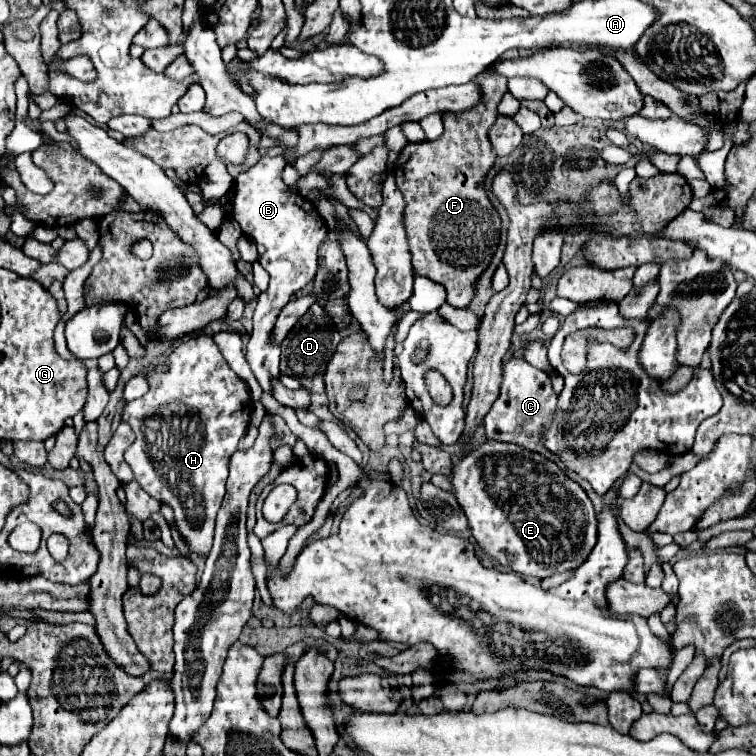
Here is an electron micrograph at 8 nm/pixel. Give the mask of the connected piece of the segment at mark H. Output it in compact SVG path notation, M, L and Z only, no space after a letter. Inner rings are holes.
M201 334L201 336L195 336L195 338L189 338L177 346L173 346L171 354L163 356L161 362L147 374L147 380L149 380L149 392L139 398L139 400L133 400L133 402L127 402L125 404L125 410L123 410L123 420L127 420L135 432L135 442L127 448L125 452L125 462L131 466L133 474L135 474L135 480L141 484L141 488L151 494L153 498L157 500L163 500L167 502L173 512L175 512L175 520L177 520L177 526L183 534L183 538L187 540L187 544L191 546L191 550L195 554L209 554L209 546L213 542L213 528L215 528L215 516L217 516L217 510L221 508L221 502L223 502L223 496L225 496L225 480L227 480L227 474L229 474L229 458L233 456L233 452L237 450L237 442L239 438L245 434L247 426L249 426L249 414L251 414L251 394L249 394L249 388L247 384L229 368L229 364L225 362L225 358L221 356L217 344L213 342L211 336L207 334Z

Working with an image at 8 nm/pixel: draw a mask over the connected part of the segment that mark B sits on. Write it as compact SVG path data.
M265 156L247 172L241 172L235 178L233 218L241 224L245 236L249 236L255 244L263 244L267 248L267 252L259 258L259 264L267 270L271 280L267 292L261 292L261 296L257 298L257 308L253 314L253 332L247 344L247 362L265 392L269 392L271 380L279 378L281 350L279 344L271 342L273 322L277 320L277 314L289 302L289 298L313 280L319 266L317 248L327 234L327 226L317 214L315 206L303 200L301 194L291 192L291 188L283 182L285 164L287 162L281 160L281 156Z

